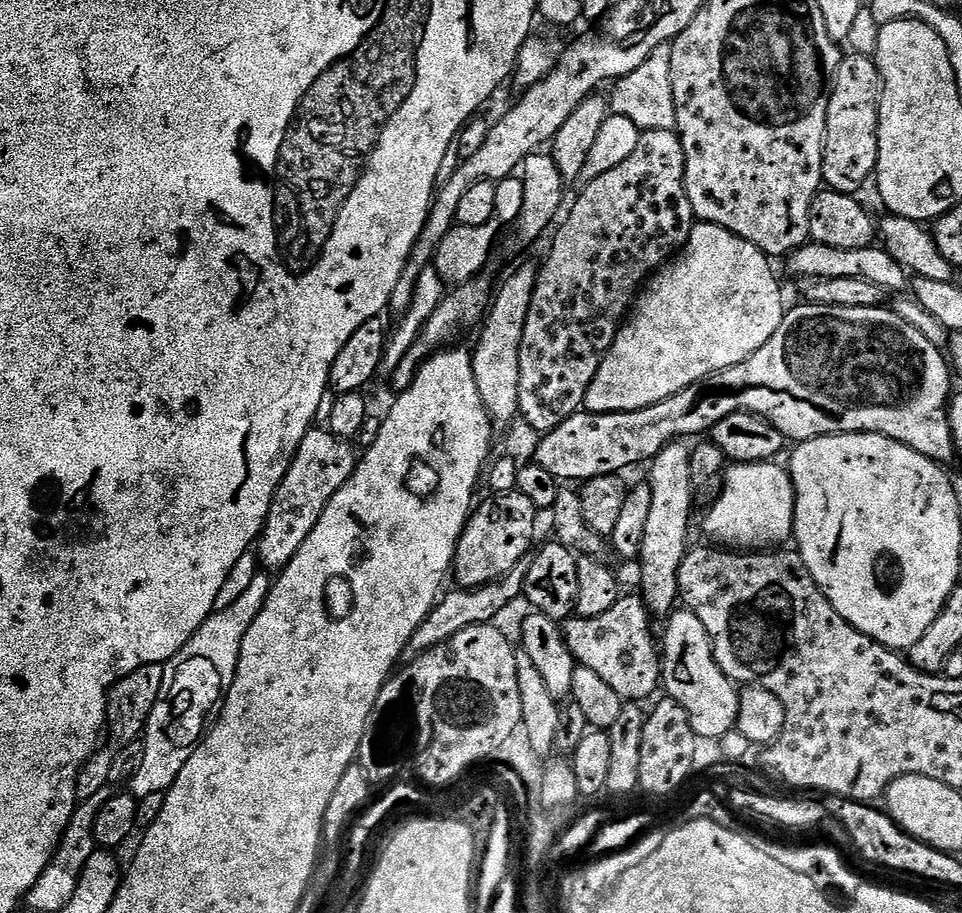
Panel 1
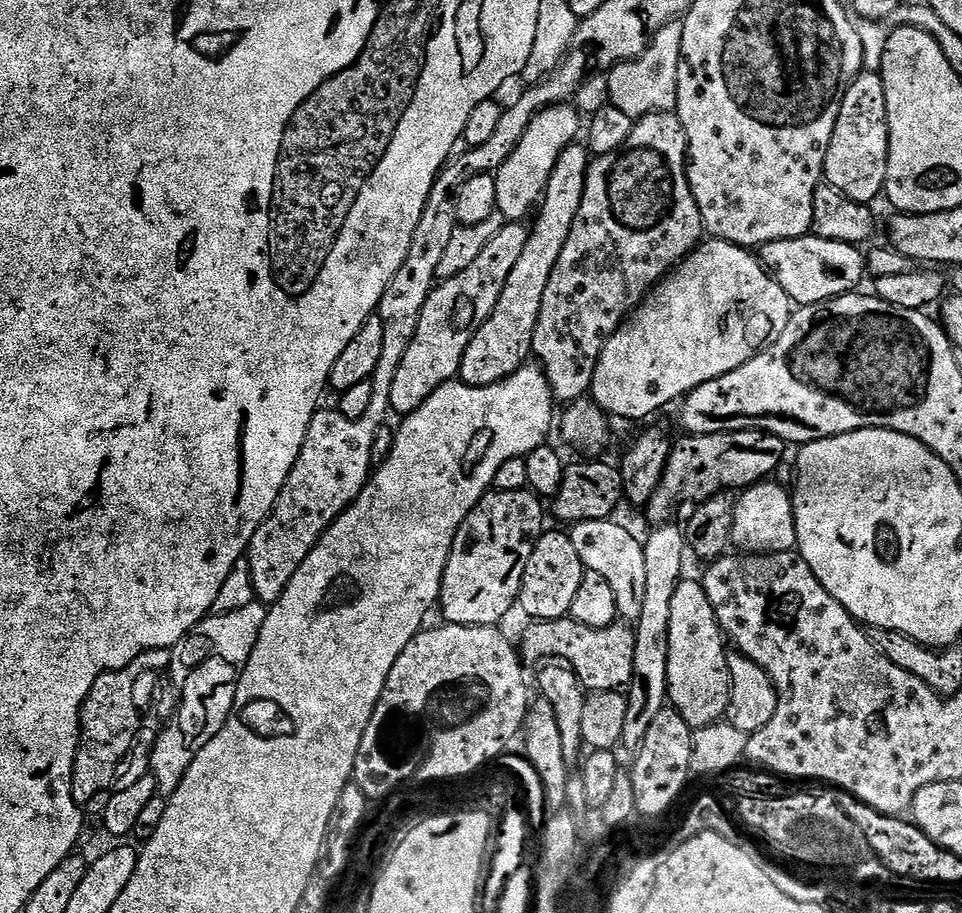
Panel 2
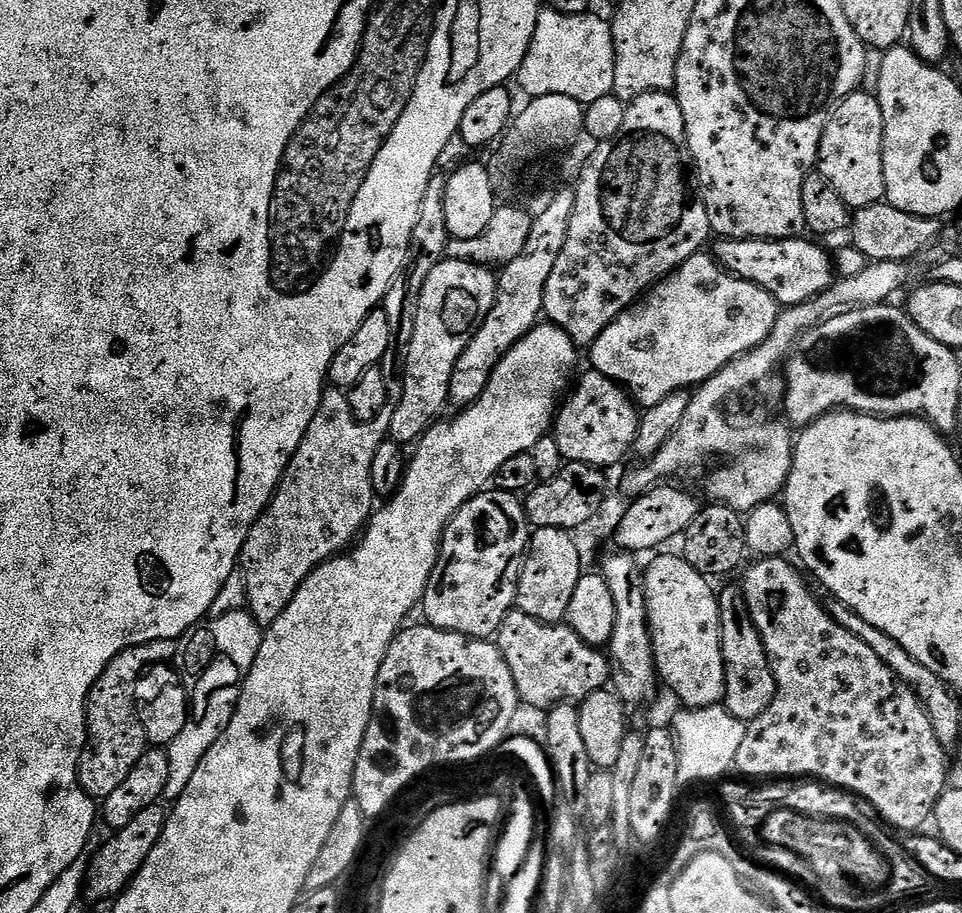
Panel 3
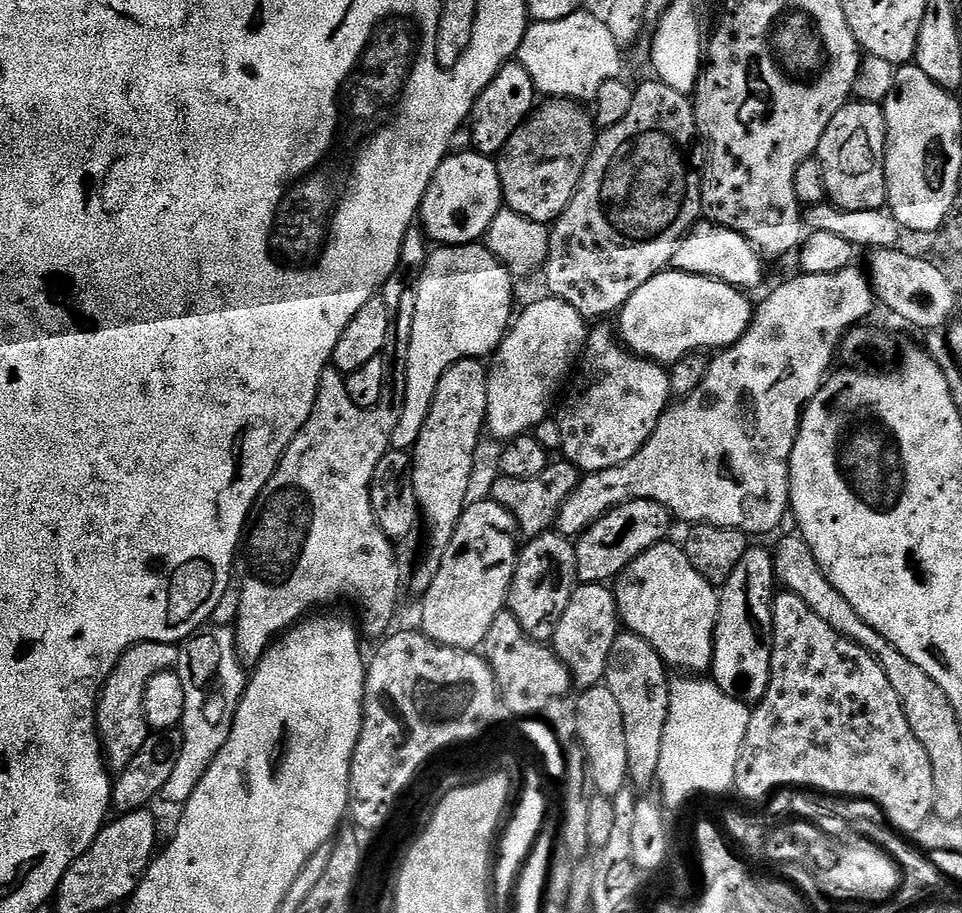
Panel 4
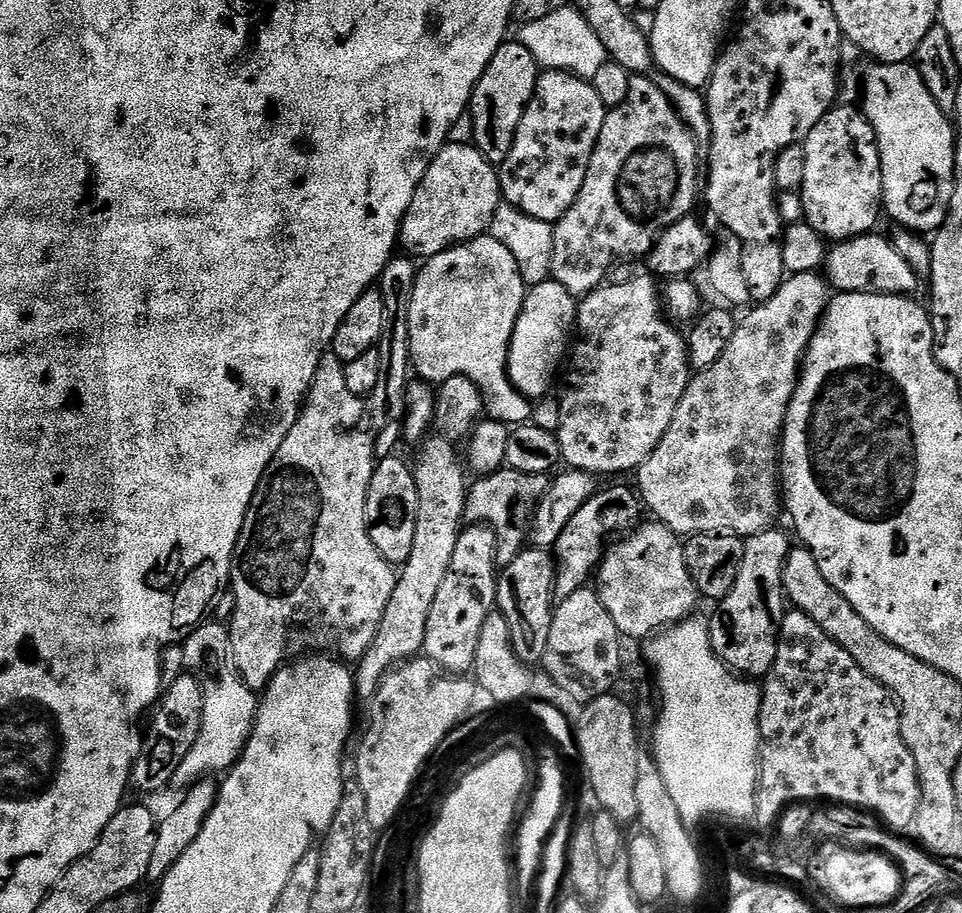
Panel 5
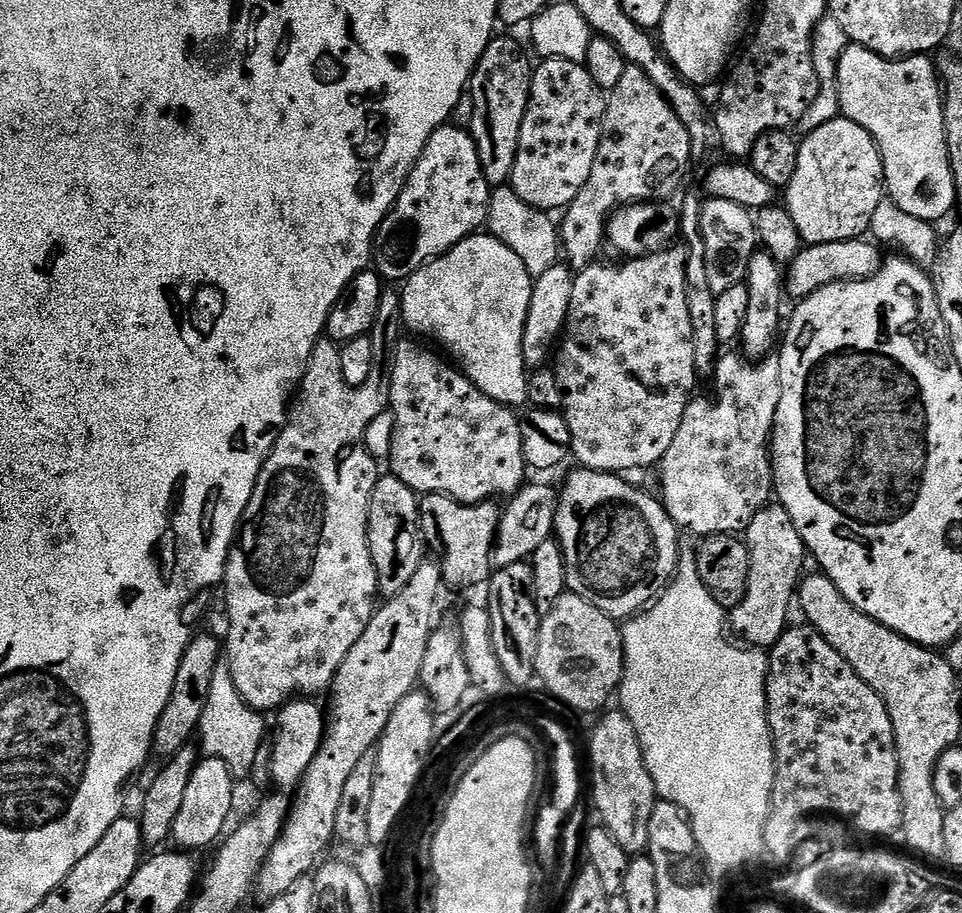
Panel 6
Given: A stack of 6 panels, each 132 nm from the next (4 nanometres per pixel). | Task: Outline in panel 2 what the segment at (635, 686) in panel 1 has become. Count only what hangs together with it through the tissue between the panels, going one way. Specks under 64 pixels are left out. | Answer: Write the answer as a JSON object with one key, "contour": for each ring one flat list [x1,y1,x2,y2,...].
{"contour":[[571,618,562,620,537,620,527,625,524,637,518,640,518,652,529,665,539,665,541,662,563,662,574,670,574,674,589,692,618,692,627,689,632,683,634,674,634,638,635,631,627,623,617,622,608,628,591,628,582,626,582,622]]}

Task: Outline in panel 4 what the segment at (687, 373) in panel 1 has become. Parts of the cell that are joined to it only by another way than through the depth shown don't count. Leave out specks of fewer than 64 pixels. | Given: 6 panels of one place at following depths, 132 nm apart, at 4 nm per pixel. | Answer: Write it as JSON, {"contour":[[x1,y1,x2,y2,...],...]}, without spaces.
{"contour":[[675,270,659,272,657,276,650,278,650,282,646,282,646,286,638,286,638,290,634,290,634,294,620,309,619,343,629,352,665,366,674,365,693,354,707,353,707,348,723,350,738,342,738,338,746,334,752,321,754,304,744,296,747,295,741,289,732,288,729,284,723,284,714,278]]}

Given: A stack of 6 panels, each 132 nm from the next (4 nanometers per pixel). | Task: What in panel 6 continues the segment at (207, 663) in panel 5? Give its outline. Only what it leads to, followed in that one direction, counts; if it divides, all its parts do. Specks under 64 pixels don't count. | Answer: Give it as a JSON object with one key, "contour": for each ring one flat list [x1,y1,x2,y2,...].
{"contour":[[221,662,214,670,214,682,210,682,210,698,206,698,206,710,202,710,198,729,198,748,205,757,213,756,232,771,237,781,248,780,254,770,254,758,258,758,258,750,265,747,265,717,238,694,238,686,230,674,227,663]]}

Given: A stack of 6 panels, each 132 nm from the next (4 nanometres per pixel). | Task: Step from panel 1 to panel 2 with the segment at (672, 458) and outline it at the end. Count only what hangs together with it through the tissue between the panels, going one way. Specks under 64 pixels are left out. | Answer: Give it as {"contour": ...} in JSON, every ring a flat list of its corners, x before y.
{"contour":[[675,523,661,524,651,529,648,540,643,541,644,558,646,560,646,592,642,597,642,614,634,622,634,674,632,683,626,689,628,705,626,706,626,722,622,725,622,738,619,751,625,752,628,758,635,757,642,746,642,738,646,738,646,729,654,722,654,714,662,710,668,703,668,659,670,658,670,602,674,598,674,590,680,585,684,568,686,545,683,531,675,528]]}

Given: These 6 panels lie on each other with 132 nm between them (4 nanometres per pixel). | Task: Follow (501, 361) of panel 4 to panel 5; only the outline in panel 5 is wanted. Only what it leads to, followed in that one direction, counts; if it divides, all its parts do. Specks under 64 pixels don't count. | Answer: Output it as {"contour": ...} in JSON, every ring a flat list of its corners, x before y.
{"contour":[[549,278,527,289,524,305,518,322,514,326,514,334,508,351,508,377,513,386,533,402,543,400,553,391,552,379,555,378,556,371,558,371,558,376,570,352,570,337,576,326,577,307,577,297,572,296,570,290,566,290,566,286,562,286,557,280]]}

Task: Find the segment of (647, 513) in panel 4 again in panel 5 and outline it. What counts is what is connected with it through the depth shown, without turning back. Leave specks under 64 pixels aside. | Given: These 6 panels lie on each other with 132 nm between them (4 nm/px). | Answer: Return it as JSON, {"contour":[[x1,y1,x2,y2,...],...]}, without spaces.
{"contour":[[601,487,584,503,582,510,578,510,574,518,570,518,566,530,562,530,554,549,556,577,552,594,557,601,570,598,570,594,586,587,599,569,609,541,623,537,641,523,642,501,639,495,631,487,629,488]]}

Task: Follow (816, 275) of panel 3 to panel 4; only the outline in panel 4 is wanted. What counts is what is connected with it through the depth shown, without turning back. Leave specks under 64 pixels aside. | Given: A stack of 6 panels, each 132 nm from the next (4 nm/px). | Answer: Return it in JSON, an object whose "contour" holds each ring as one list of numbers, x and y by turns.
{"contour":[[701,218,680,241,678,250,674,250,671,267,678,272,720,280,732,288,749,290,748,288,756,288,763,282,764,264,766,264,765,257,761,256,740,234,722,227,715,220]]}

